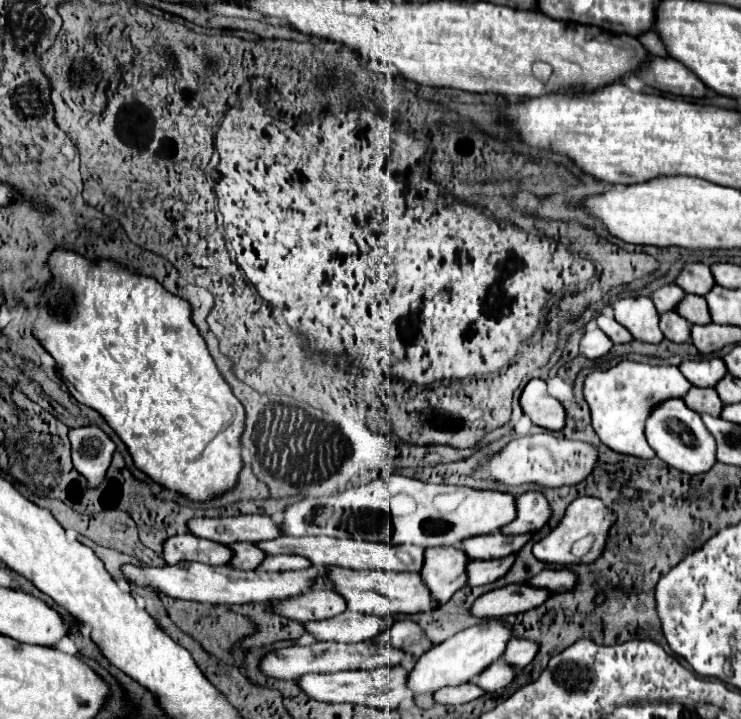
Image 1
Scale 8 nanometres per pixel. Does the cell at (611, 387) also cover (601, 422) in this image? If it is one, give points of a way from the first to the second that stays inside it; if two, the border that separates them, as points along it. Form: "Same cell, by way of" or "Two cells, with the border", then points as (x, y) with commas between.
Same cell, by way of (605, 404)

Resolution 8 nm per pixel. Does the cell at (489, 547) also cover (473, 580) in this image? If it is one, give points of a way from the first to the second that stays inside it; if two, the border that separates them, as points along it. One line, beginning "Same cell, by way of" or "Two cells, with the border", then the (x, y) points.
Two cells, with the border (469, 559), (489, 560), (503, 558), (509, 556), (510, 554), (514, 555)

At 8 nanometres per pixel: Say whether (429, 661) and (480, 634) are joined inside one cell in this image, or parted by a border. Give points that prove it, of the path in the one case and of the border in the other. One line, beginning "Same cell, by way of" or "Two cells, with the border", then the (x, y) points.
Same cell, by way of (457, 660)

